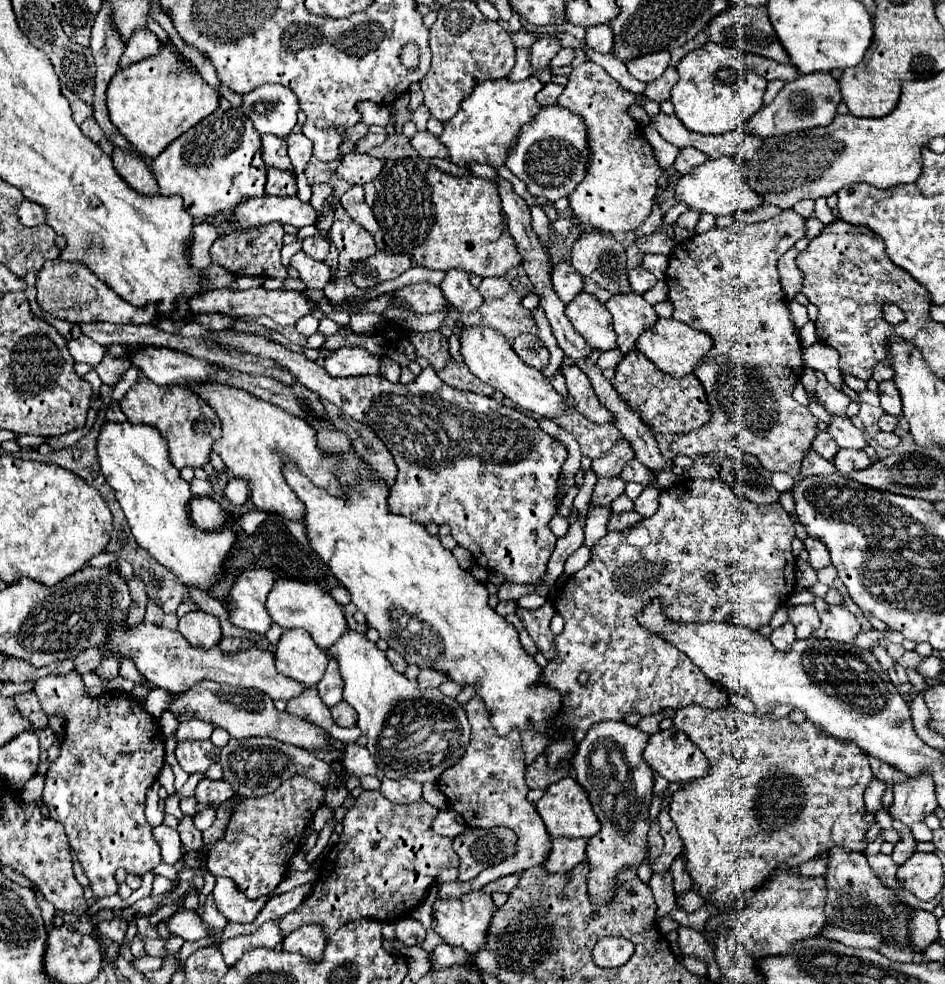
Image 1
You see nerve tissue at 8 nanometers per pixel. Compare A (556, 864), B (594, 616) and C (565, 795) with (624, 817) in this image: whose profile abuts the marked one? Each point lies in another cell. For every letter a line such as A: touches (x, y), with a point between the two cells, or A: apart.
A: touches (585, 848)
B: touches (598, 723)
C: touches (590, 803)

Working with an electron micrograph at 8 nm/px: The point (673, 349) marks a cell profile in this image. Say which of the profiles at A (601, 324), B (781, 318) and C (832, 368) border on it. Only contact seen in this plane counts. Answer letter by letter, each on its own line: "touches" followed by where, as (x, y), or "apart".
A: apart
B: touches (700, 331)
C: apart

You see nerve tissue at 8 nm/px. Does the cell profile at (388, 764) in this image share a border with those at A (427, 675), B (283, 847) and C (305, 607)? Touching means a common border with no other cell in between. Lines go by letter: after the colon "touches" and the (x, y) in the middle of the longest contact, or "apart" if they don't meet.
A: touches (425, 687)
B: apart
C: touches (337, 639)

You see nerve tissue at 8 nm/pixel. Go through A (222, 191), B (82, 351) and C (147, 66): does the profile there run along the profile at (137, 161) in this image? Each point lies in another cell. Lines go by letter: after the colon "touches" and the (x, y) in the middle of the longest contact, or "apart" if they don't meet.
A: touches (154, 177)
B: apart
C: touches (142, 155)

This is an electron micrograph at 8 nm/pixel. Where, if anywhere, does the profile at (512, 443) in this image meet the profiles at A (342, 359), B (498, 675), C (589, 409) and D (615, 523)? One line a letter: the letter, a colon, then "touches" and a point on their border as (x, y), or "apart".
A: touches (348, 376)
B: touches (399, 513)
C: apart
D: apart

